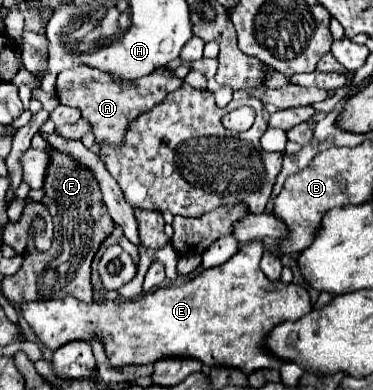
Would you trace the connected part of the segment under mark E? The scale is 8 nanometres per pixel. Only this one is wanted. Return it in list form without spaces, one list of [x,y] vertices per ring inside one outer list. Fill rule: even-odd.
[[[248,242],[224,264],[204,270],[184,284],[160,286],[126,302],[86,304],[72,296],[64,300],[24,302],[22,316],[38,340],[56,350],[72,340],[100,340],[112,366],[154,364],[162,358],[194,358],[206,366],[238,368],[252,374],[262,368],[280,368],[284,362],[260,350],[262,338],[284,320],[298,320],[312,310],[302,286],[268,282],[260,270],[262,242]]]

